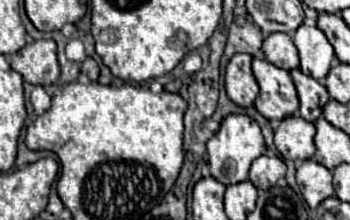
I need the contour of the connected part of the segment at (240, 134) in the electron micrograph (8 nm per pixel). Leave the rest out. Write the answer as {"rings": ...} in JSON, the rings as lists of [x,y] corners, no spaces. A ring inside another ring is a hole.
{"rings":[[[228,115],[220,123],[220,131],[208,141],[208,165],[210,173],[216,181],[224,185],[240,183],[248,179],[248,171],[254,159],[258,159],[264,153],[264,137],[260,133],[260,127],[256,121],[252,121],[248,115]]]}

